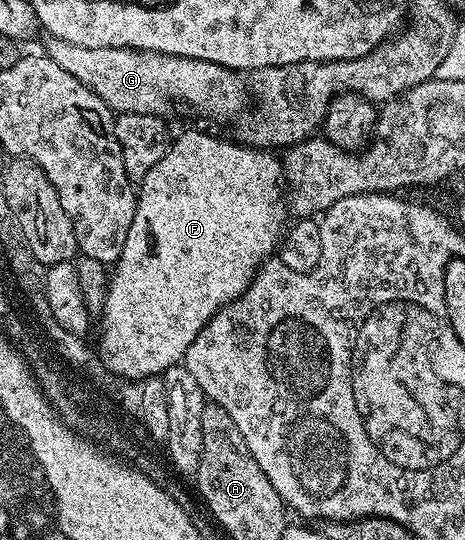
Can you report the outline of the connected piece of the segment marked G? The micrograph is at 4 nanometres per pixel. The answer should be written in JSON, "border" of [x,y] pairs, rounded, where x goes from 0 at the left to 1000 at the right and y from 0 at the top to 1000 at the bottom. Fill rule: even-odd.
{"border":[[[114,72],[101,74],[97,96],[155,146],[172,146],[181,161],[206,169],[215,183],[247,211],[299,209],[363,219],[383,180],[417,209],[462,217],[469,224],[495,224],[529,202],[533,157],[520,152],[523,137],[439,109],[404,109],[351,98],[308,98],[301,91],[252,91],[249,87],[163,87]]]}

